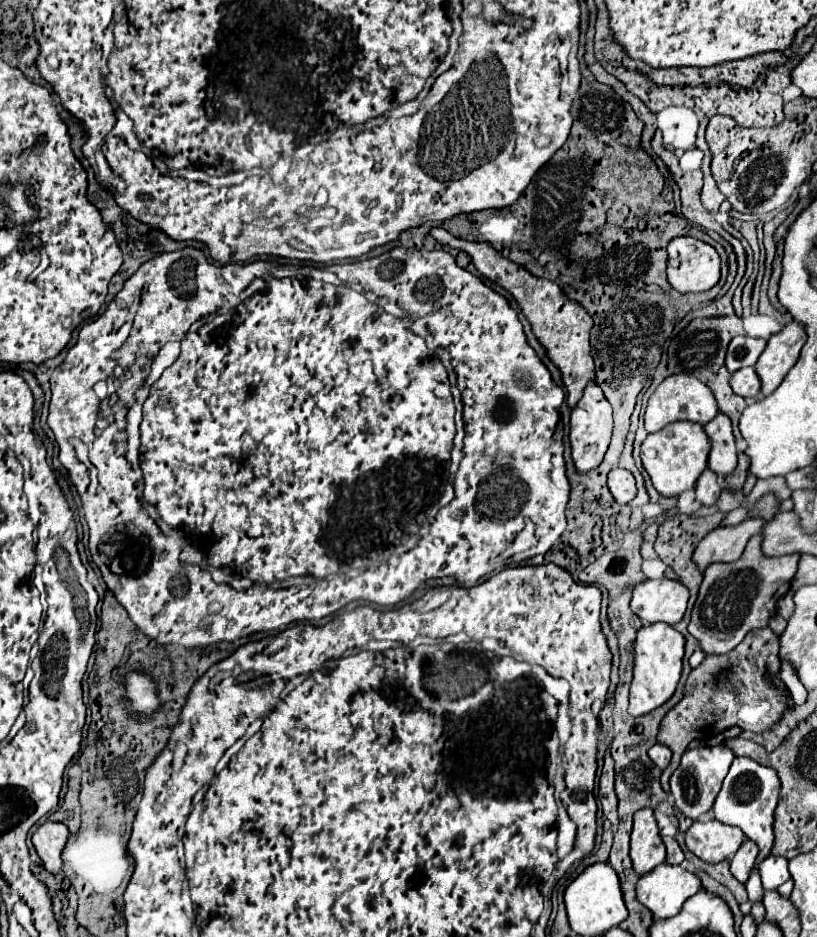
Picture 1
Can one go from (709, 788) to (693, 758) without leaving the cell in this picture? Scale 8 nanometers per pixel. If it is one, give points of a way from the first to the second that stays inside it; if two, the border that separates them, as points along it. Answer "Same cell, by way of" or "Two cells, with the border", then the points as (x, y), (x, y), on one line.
Same cell, by way of (707, 788)

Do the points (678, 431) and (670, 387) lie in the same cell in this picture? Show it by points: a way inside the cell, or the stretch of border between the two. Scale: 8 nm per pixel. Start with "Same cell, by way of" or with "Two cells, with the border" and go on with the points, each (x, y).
Two cells, with the border (648, 433), (659, 432), (665, 426), (678, 421), (696, 422), (703, 425)

